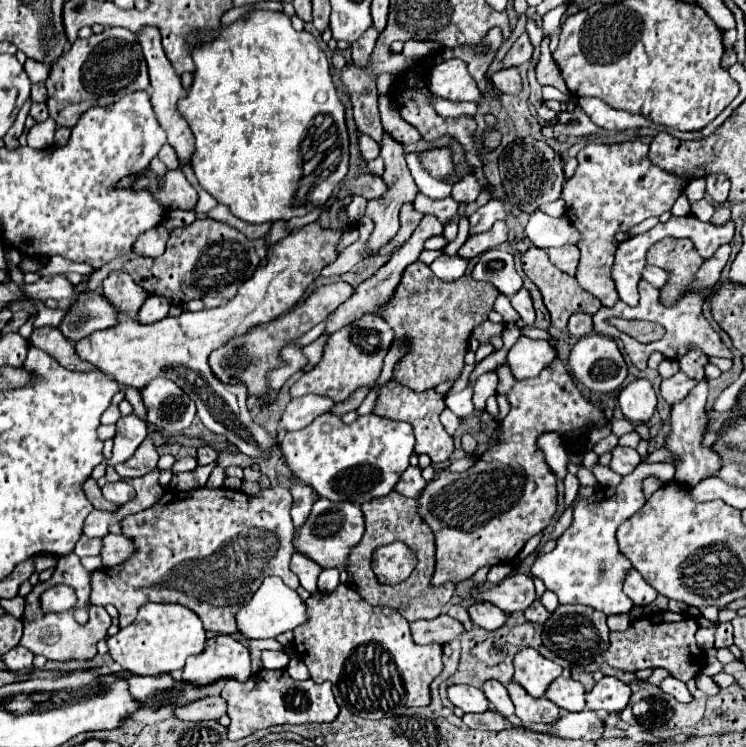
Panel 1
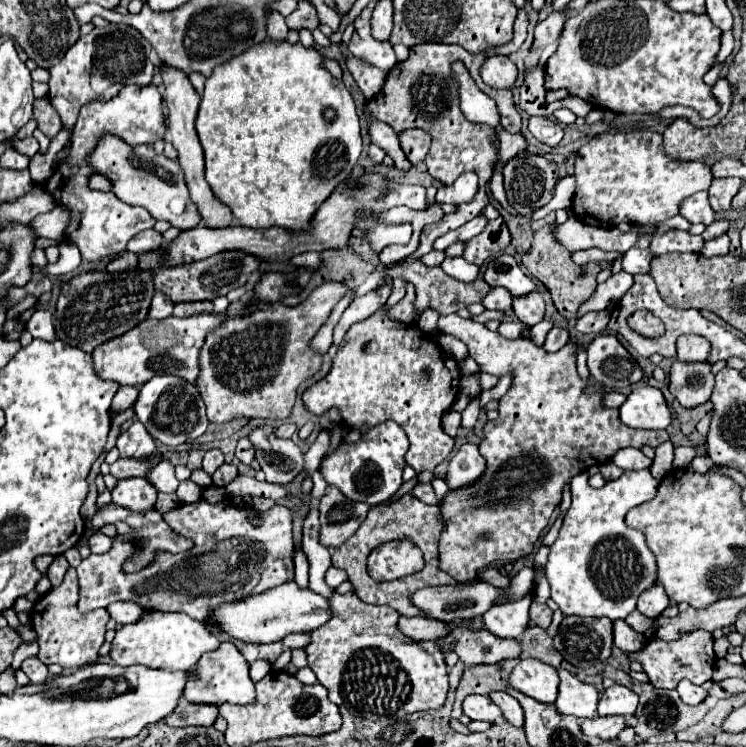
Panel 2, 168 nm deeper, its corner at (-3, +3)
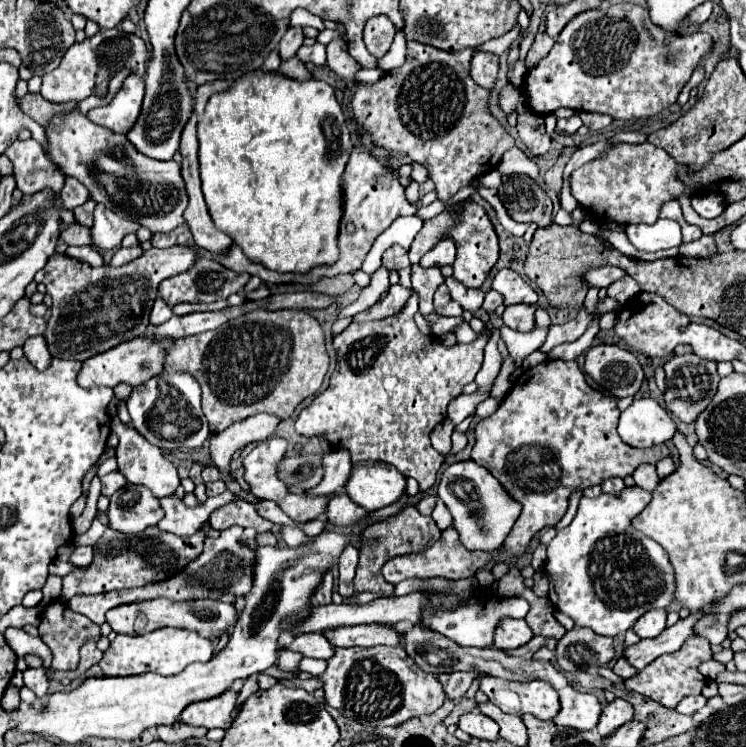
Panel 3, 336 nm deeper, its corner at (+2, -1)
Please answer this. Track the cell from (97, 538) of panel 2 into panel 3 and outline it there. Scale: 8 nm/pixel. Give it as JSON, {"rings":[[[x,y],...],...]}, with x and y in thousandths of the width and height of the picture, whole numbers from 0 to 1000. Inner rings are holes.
{"rings":[[[102,731],[91,752],[99,758],[118,758],[123,752],[123,731]]]}

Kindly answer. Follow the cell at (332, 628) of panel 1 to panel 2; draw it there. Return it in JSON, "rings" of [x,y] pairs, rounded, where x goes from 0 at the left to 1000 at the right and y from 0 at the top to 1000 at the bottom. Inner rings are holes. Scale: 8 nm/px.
{"rings":[[[446,790],[441,809],[446,825],[430,841],[414,846],[417,859],[412,862],[409,873],[414,894],[441,924],[444,940],[449,940],[452,945],[462,945],[473,959],[511,967],[538,964],[540,959],[562,950],[586,950],[597,942],[597,932],[602,924],[599,889],[586,859],[556,859],[540,851],[540,846],[535,846],[532,838],[535,819],[519,811],[489,809],[476,798],[476,793],[454,795],[452,790]]]}

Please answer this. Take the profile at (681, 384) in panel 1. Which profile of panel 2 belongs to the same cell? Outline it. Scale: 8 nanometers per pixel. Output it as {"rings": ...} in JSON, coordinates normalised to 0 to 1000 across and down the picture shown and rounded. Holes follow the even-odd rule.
{"rings":[[[902,485],[897,509],[897,525],[921,546],[948,538],[958,514],[948,485]]]}

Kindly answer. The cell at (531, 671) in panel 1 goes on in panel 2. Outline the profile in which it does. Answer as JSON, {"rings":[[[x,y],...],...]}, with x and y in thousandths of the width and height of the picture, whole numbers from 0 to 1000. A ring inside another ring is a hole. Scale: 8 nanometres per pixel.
{"rings":[[[704,881],[696,884],[696,889],[688,894],[682,916],[723,940],[741,942],[747,934],[749,902],[747,894],[739,889],[731,889],[717,881]]]}

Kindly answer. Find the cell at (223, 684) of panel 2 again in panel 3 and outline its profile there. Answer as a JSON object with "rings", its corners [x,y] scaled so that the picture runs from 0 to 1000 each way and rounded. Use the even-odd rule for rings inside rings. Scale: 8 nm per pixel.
{"rings":[[[303,924],[298,932],[290,932],[273,940],[260,940],[247,948],[247,953],[241,956],[241,964],[252,972],[273,972],[279,977],[284,975],[303,977],[303,972],[311,969],[308,953],[316,945],[316,932],[319,929],[314,924]]]}

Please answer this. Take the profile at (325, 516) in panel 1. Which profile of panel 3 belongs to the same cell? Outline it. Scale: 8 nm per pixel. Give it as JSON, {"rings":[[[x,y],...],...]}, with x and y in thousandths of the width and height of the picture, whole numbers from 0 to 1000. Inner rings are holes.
{"rings":[[[450,661],[440,672],[437,691],[440,691],[442,701],[466,707],[466,704],[477,701],[480,696],[485,696],[491,691],[491,683],[485,677],[475,675],[464,661]]]}

